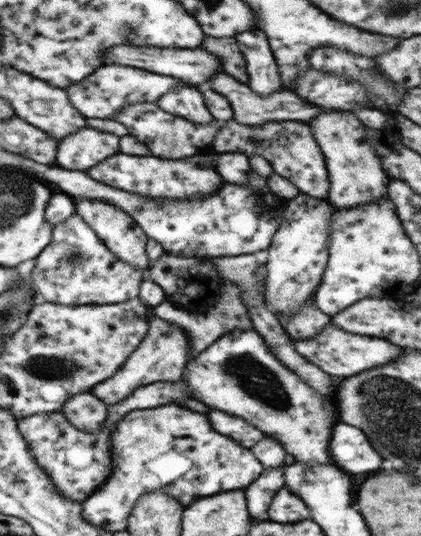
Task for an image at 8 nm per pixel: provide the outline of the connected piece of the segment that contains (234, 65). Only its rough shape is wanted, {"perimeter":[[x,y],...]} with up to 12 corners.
{"perimeter":[[205,36],[200,47],[220,56],[224,72],[249,84],[235,36]]}

